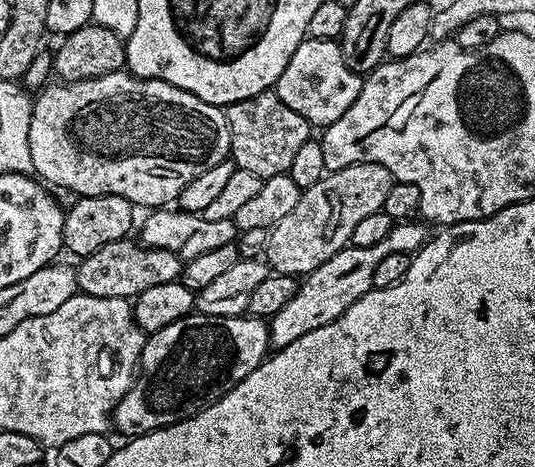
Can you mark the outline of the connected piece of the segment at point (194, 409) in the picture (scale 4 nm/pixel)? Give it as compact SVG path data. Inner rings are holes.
M192 313L173 321L173 325L165 325L165 329L150 332L143 344L135 382L115 406L114 430L119 430L123 437L134 437L196 415L203 407L216 403L230 387L245 381L245 377L249 377L249 373L253 373L253 369L257 369L257 365L267 358L270 347L268 320L250 313L233 317L209 317Z

